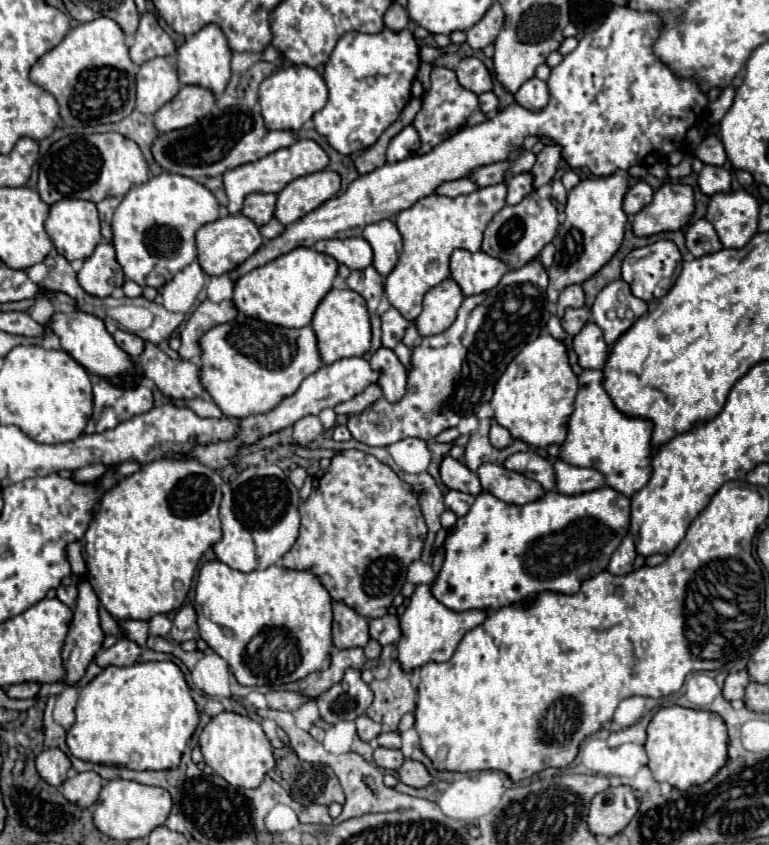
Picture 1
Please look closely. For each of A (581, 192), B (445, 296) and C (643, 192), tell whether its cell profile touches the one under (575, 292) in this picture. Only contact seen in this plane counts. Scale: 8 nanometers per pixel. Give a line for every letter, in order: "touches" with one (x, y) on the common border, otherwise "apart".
A: touches (565, 287)
B: apart
C: apart

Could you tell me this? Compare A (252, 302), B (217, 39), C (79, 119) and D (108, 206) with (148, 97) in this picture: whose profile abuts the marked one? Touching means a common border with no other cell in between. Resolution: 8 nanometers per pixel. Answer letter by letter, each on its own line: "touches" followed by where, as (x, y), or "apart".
A: apart
B: touches (177, 73)
C: touches (135, 86)
D: apart

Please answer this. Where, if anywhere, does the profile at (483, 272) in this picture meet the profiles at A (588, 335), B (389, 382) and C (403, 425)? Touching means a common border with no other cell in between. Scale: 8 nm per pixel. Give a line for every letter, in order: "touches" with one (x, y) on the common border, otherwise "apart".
A: apart
B: apart
C: touches (489, 289)

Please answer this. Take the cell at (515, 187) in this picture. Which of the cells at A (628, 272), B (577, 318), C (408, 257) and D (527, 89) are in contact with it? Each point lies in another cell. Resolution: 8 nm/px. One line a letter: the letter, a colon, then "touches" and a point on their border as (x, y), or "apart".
A: apart
B: apart
C: touches (506, 191)
D: apart

